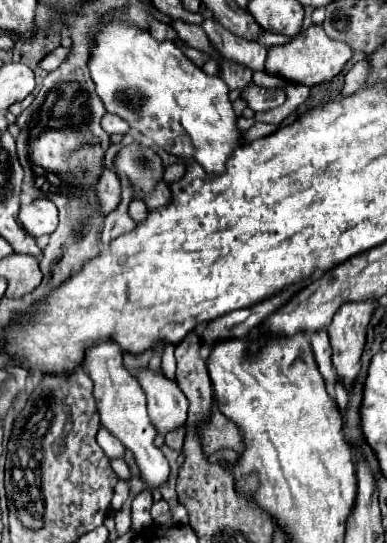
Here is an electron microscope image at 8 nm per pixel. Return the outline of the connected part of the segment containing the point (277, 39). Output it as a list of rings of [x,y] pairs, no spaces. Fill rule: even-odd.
[[[263,31],[259,37],[259,43],[266,48],[270,48],[274,45],[282,45],[291,41],[293,37],[287,37],[281,34],[270,33],[269,31]]]

